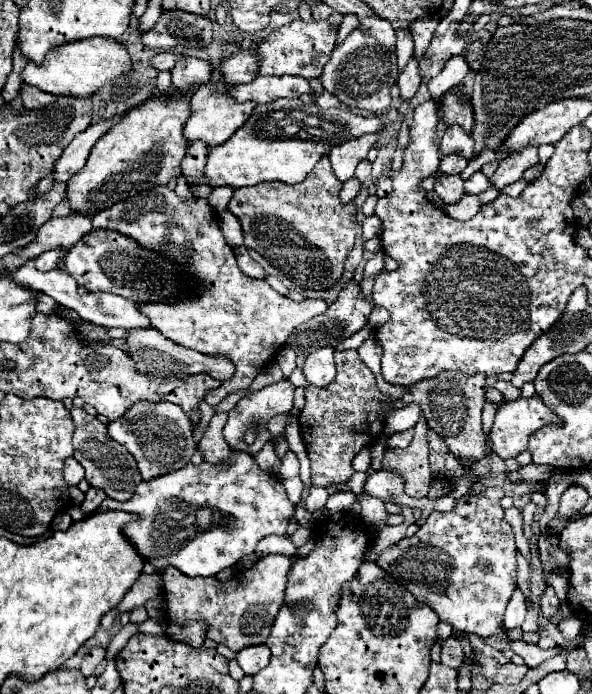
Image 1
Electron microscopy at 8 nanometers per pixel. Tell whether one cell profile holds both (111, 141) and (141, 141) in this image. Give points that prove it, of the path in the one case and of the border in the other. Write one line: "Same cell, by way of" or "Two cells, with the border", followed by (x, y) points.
Same cell, by way of (126, 144)

